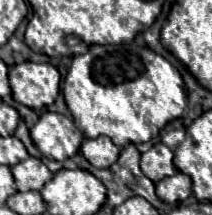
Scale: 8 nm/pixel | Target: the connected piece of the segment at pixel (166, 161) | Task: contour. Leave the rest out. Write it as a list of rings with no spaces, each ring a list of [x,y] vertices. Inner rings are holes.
[[[155,143],[147,153],[141,155],[141,171],[153,183],[177,173],[173,165],[173,151],[163,143]]]

